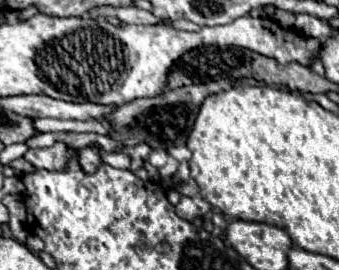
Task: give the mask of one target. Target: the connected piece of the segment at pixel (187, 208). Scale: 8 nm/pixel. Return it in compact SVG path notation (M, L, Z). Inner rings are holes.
M182 196L180 202L176 204L176 212L178 212L178 216L182 216L184 220L192 222L194 218L208 214L208 212L210 212L210 204L208 204L206 200L202 200L200 196L196 196L196 198Z

